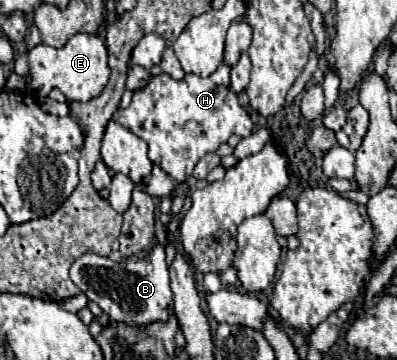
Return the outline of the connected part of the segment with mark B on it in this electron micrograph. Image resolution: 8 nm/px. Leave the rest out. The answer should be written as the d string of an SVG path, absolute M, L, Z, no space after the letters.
M160 244L152 246L146 258L126 260L122 266L112 266L110 258L102 258L98 254L84 254L72 264L70 278L88 296L88 300L96 302L112 320L148 326L154 322L166 322L170 318L172 290L164 258L164 246Z

